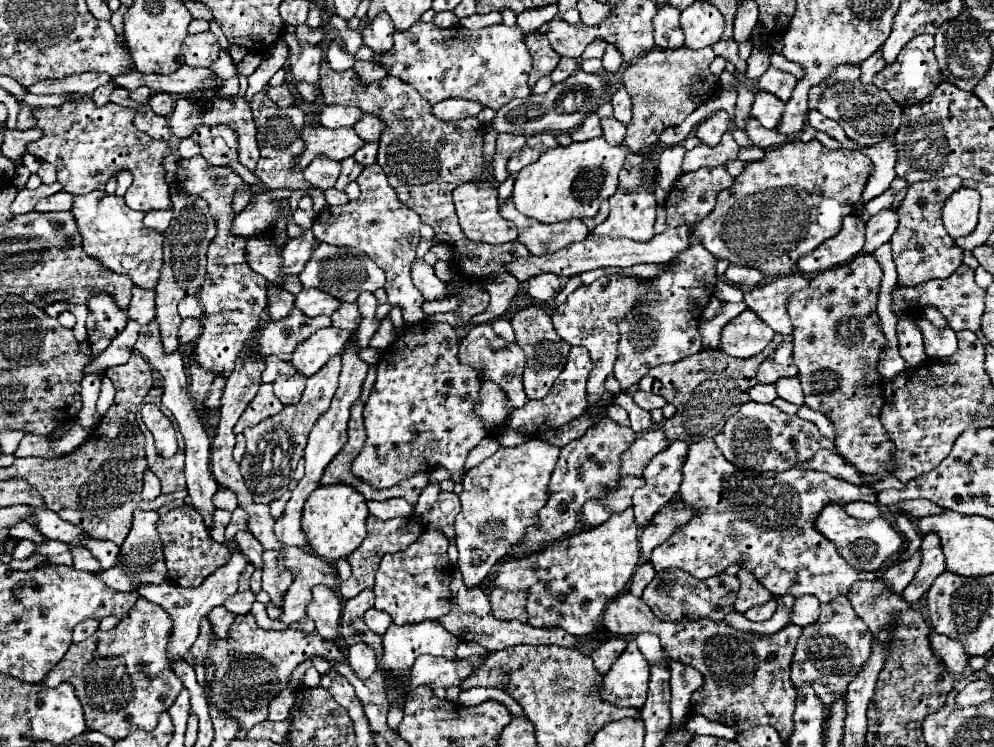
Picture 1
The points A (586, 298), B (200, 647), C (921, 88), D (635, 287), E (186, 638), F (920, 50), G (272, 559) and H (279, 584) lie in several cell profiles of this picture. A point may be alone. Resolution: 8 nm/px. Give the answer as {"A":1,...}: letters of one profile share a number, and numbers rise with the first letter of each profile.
{"A":1,"B":2,"C":3,"D":1,"E":4,"F":3,"G":5,"H":5}

